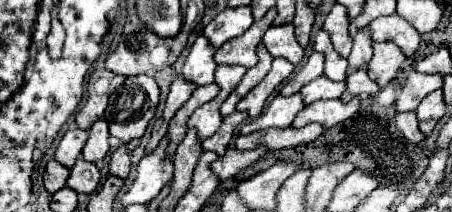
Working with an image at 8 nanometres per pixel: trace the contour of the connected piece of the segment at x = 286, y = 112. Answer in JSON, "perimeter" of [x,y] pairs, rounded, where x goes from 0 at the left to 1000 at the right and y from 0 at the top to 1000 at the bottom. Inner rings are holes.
{"perimeter":[[[648,439],[639,458],[631,448],[608,448],[591,505],[582,514],[582,533],[564,561],[555,561],[551,580],[538,590],[533,627],[538,637],[551,637],[560,618],[573,618],[573,608],[595,608],[595,599],[639,599],[653,561],[653,542],[670,514],[670,467],[662,439]]]}

